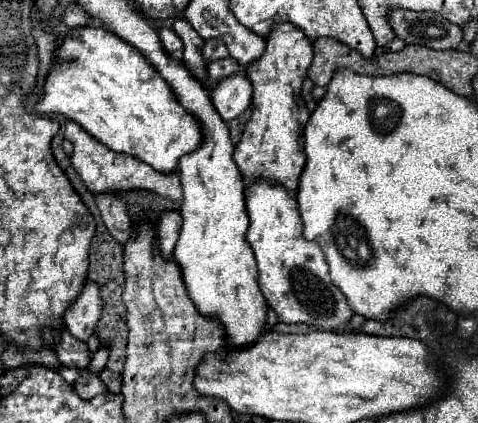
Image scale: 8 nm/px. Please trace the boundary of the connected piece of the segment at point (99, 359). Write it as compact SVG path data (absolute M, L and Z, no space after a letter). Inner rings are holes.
M103 344L103 346L95 352L95 356L93 356L93 360L91 360L89 370L93 370L93 372L101 372L101 370L105 368L105 364L107 364L107 354L109 354L109 346L107 346L107 344Z

